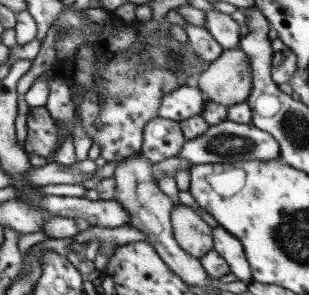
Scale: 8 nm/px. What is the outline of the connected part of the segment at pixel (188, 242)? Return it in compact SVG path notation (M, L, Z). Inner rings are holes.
M183 204L173 207L171 225L175 241L188 254L200 259L213 250L213 228L194 209Z

